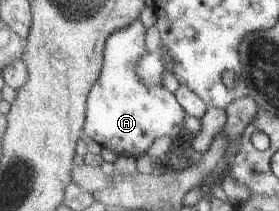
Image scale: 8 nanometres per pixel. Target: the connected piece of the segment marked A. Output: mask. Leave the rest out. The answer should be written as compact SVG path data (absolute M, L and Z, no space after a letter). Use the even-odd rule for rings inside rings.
M137 19L129 26L116 30L109 36L104 52L104 68L99 80L93 86L88 96L88 109L86 112L86 123L84 134L95 140L99 145L111 149L118 156L139 156L161 136L175 138L183 130L185 117L188 112L181 106L177 95L162 85L149 87L136 73L136 65L145 52L145 34L147 26Z

